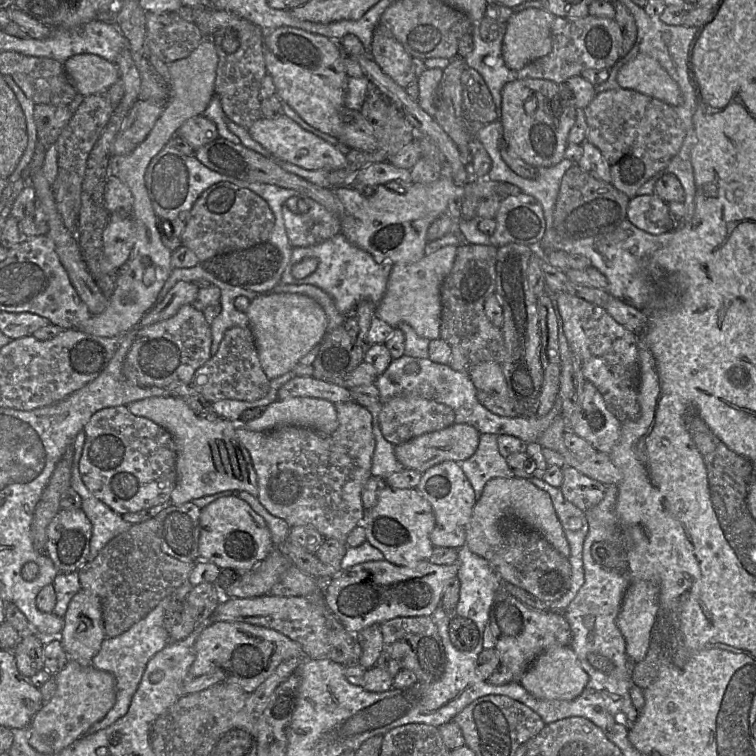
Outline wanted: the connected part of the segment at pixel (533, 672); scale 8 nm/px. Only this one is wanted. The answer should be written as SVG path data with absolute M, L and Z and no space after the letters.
M557 646L542 652L522 676L520 683L528 693L541 700L573 700L585 689L589 675L570 646Z

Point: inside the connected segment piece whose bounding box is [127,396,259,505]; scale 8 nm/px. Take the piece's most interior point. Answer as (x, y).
(210, 459)

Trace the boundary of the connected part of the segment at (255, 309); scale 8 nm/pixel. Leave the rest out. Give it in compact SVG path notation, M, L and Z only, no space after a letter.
M293 292L261 293L250 301L246 312L261 368L269 380L278 378L299 363L324 336L327 316L310 296Z

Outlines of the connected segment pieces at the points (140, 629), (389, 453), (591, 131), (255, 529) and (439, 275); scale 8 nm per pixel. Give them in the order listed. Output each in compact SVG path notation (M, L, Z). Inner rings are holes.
M172 596L166 597L145 618L135 623L126 632L114 638L106 637L103 640L100 650L92 658L92 666L114 676L116 702L103 719L88 729L86 735L109 727L128 712L148 661L170 643L169 631L164 626L164 613L171 600Z
M377 402L366 407L372 415L372 430L375 438L375 450L372 458L371 476L386 479L390 474L401 472L404 465L400 463L394 455L394 445L388 442L382 435L378 416L382 404Z
M620 87L596 93L583 111L587 122L586 141L601 151L608 163L611 183L629 198L635 197L642 185L668 166L685 138L683 122L671 105L631 89Z
M236 496L217 498L202 508L199 524L199 559L214 563L220 569L231 568L245 574L275 548L266 521Z
M447 245L413 263L395 263L390 272L386 292L377 305L376 316L393 328L399 323L409 324L415 332L428 340L440 338L441 285L450 273L456 246Z

